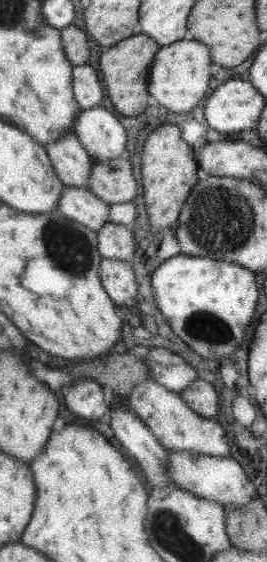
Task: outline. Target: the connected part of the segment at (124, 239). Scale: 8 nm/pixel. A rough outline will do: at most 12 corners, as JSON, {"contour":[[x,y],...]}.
{"contour":[[105,222],[95,234],[101,258],[131,260],[130,227]]}

